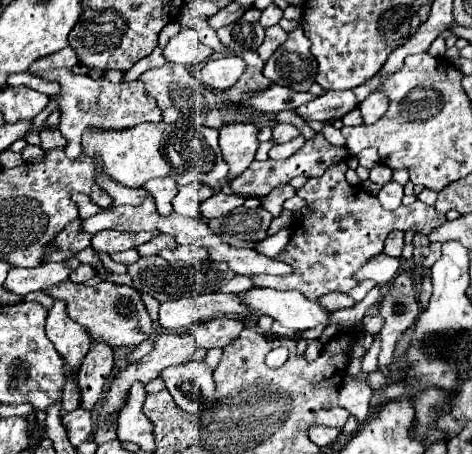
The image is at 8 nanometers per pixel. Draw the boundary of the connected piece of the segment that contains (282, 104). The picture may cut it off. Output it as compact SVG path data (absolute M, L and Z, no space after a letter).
M271 86L271 88L247 98L247 102L261 112L277 114L281 110L295 110L297 106L307 104L313 98L317 98L317 96L313 96L311 92L295 92L285 86Z

